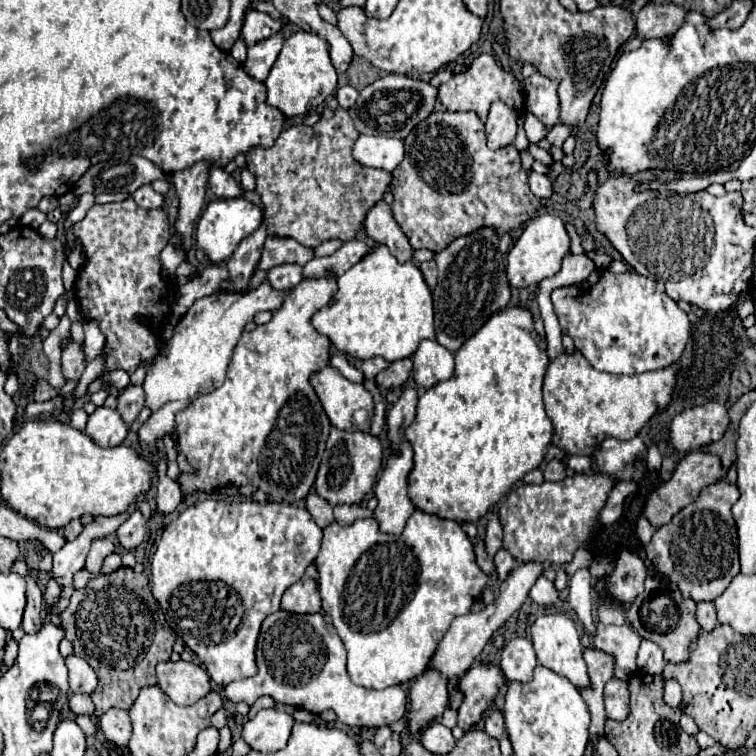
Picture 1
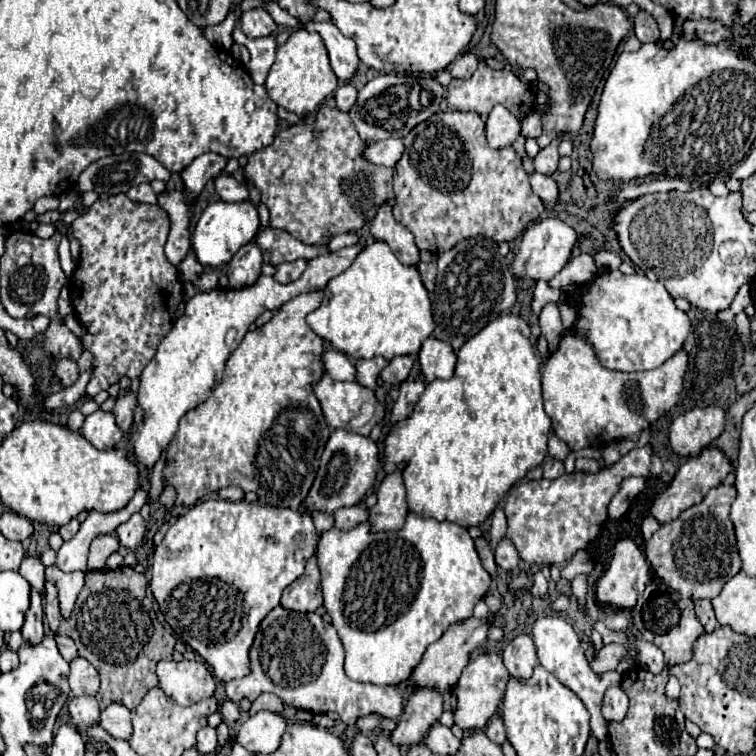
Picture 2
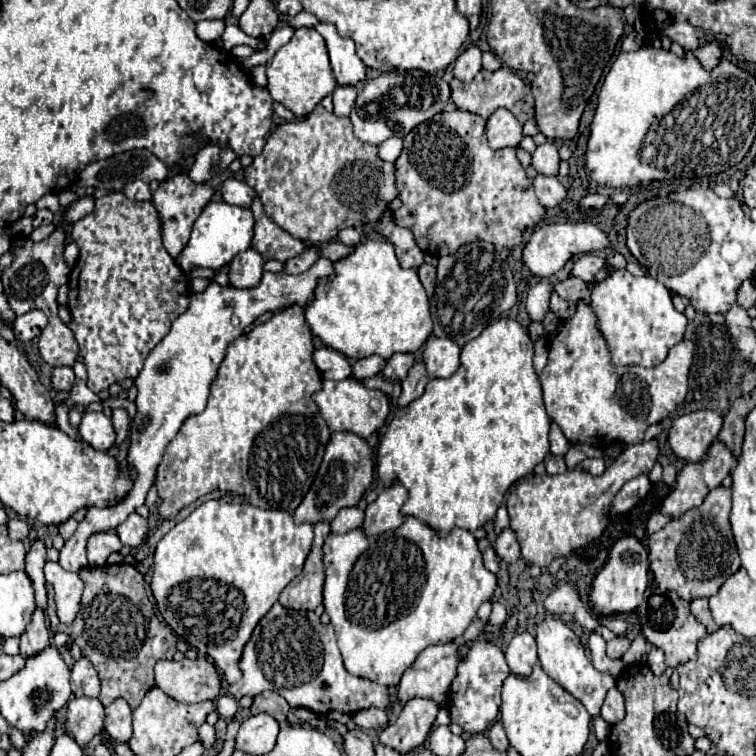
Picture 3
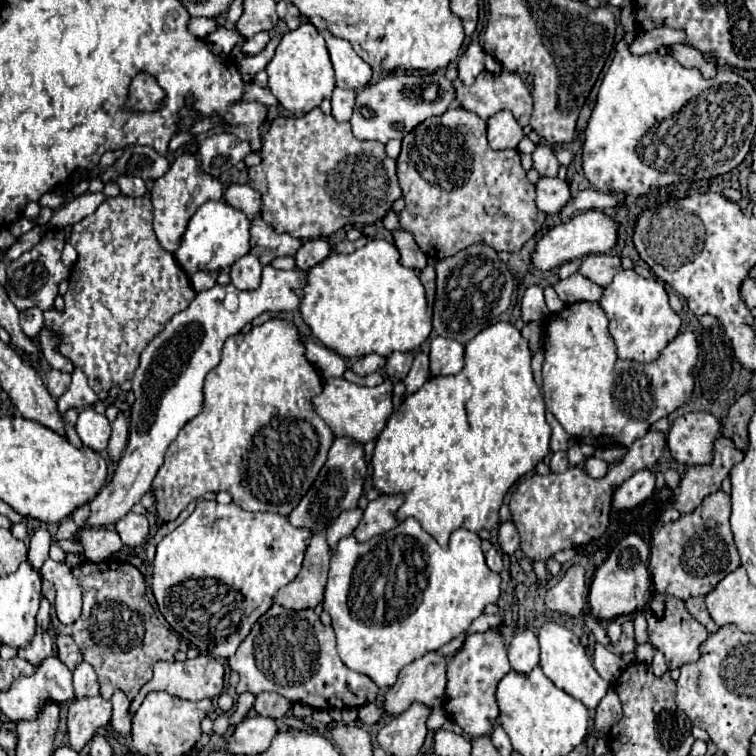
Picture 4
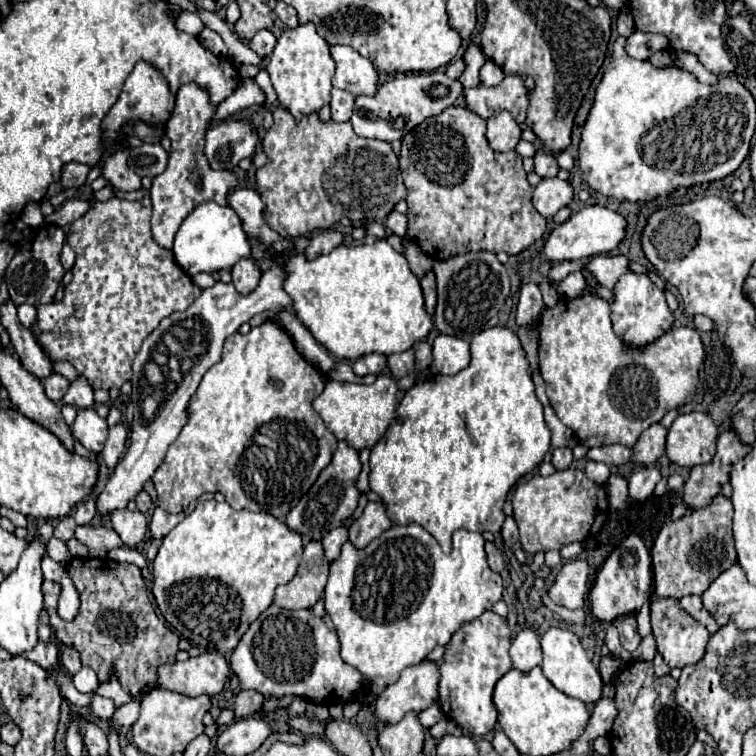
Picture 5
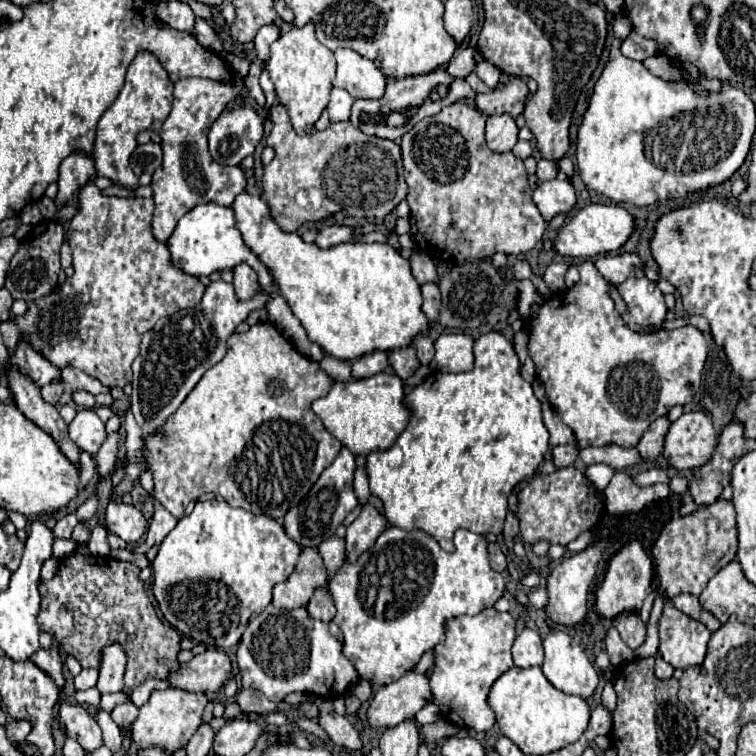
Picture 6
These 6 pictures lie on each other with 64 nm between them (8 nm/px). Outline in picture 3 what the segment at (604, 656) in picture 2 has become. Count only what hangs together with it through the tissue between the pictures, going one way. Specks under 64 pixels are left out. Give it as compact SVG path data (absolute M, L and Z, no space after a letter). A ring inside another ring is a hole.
M614 638L614 640L608 642L608 656L610 658L620 658L628 648L630 648L628 638Z

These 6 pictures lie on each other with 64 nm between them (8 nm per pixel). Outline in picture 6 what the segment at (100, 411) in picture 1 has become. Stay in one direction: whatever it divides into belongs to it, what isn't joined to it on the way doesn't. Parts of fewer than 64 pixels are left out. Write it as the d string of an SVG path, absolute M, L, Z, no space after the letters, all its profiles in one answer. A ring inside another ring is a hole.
M80 408L74 416L74 420L68 424L68 434L72 436L72 442L88 452L88 454L96 454L102 446L102 442L106 440L106 430L104 430L104 422L96 416L96 412L92 408Z

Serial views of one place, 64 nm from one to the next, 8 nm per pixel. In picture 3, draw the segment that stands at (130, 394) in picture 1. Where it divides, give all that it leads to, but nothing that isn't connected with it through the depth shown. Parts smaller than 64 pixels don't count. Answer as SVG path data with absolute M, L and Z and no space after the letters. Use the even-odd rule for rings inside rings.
M122 408L114 410L114 414L112 414L112 426L116 430L116 446L120 446L124 442L124 438L128 436L128 428L130 428L128 412L122 410Z

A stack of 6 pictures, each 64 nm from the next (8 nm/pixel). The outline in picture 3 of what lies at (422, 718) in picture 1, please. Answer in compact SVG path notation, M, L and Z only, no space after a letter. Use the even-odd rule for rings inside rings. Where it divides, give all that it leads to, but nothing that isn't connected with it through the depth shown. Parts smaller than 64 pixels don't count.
M424 698L410 700L402 708L398 718L380 732L380 744L400 754L408 754L416 750L418 746L424 744L436 714L438 714L436 702Z

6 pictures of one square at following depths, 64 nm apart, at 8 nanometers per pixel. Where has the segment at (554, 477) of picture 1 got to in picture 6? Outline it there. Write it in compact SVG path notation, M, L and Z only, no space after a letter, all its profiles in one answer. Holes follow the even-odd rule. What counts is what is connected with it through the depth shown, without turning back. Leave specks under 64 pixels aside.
M562 444L562 446L554 446L554 464L556 468L564 468L564 466L572 466L576 456L578 456L578 448L572 444Z

